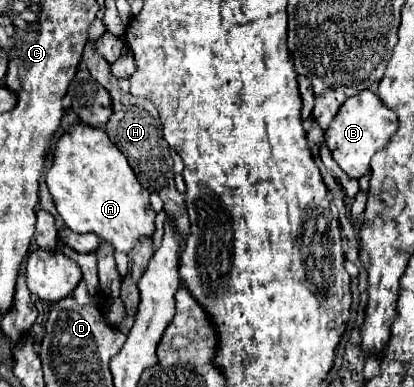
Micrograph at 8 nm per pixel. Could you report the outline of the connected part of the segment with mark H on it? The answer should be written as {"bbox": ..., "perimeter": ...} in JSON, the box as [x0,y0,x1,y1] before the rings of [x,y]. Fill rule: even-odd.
{"bbox":[82,19,190,237],"perimeter":[[[96,19],[90,29],[88,29],[88,43],[84,47],[84,55],[82,61],[86,63],[90,75],[104,85],[104,89],[108,89],[108,93],[112,95],[112,107],[114,113],[108,121],[106,133],[110,137],[110,141],[124,153],[124,157],[128,159],[130,167],[134,169],[138,181],[148,189],[148,191],[156,191],[160,195],[160,199],[164,201],[164,211],[168,213],[168,217],[176,223],[176,229],[182,233],[182,237],[190,231],[190,223],[188,223],[188,213],[184,207],[184,193],[180,193],[174,185],[174,169],[172,169],[172,157],[170,157],[170,147],[164,141],[162,133],[160,133],[160,119],[158,119],[158,111],[156,107],[140,97],[134,97],[130,93],[124,93],[118,87],[118,79],[112,77],[110,73],[110,65],[108,61],[94,49],[96,41],[106,33],[104,29],[104,21]]]}

